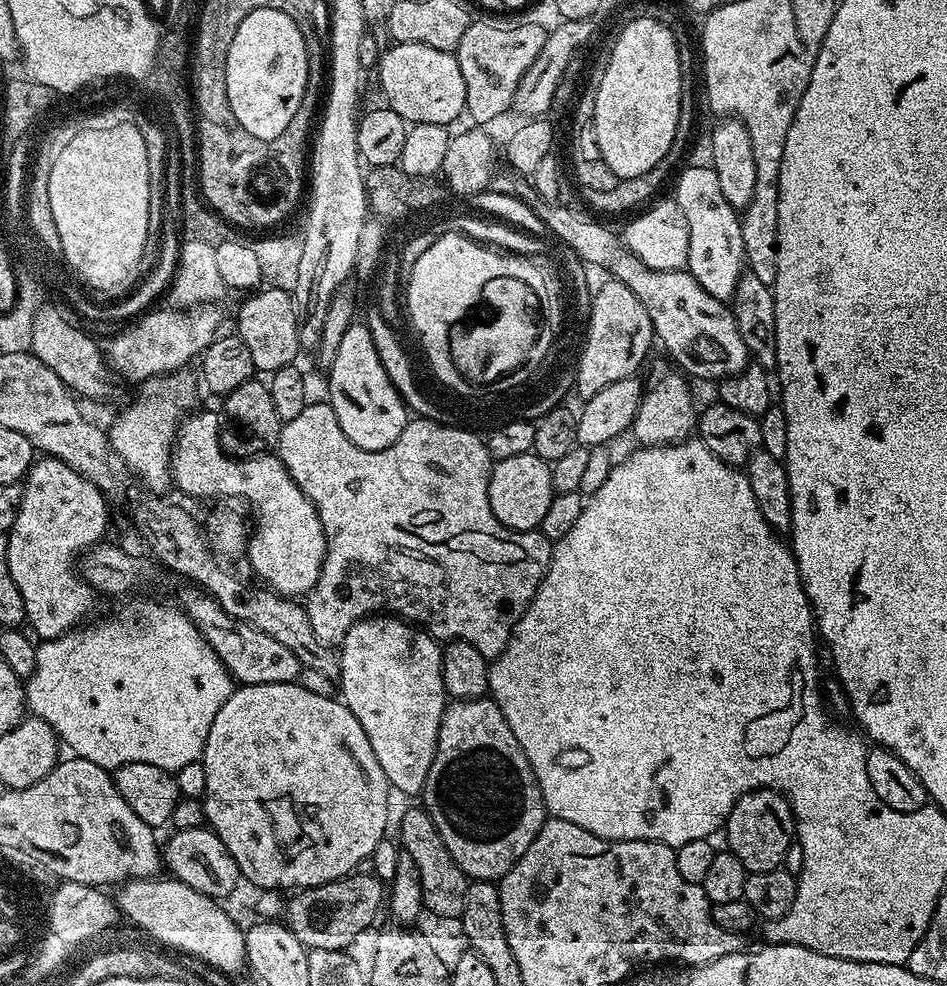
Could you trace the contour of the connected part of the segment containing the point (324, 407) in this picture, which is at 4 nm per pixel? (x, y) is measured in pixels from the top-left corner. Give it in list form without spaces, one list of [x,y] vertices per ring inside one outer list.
[[[310,402],[302,410],[302,414],[298,414],[298,418],[290,418],[281,423],[278,455],[280,461],[286,466],[290,478],[294,478],[294,482],[302,490],[302,494],[306,494],[306,498],[312,500],[318,518],[322,522],[326,542],[324,561],[318,582],[306,597],[306,607],[310,626],[314,626],[314,634],[318,634],[323,644],[339,646],[344,643],[350,626],[354,626],[359,620],[373,614],[391,614],[423,626],[428,635],[437,642],[463,642],[474,646],[474,650],[478,650],[478,654],[482,654],[490,662],[502,655],[506,646],[512,642],[512,629],[519,625],[520,615],[528,611],[538,586],[544,581],[546,570],[552,564],[554,544],[538,530],[515,532],[502,526],[502,522],[494,518],[494,510],[490,510],[488,497],[494,461],[489,452],[480,447],[476,439],[472,439],[472,436],[465,435],[463,432],[452,432],[448,424],[439,424],[427,418],[412,418],[402,430],[402,434],[398,434],[395,442],[386,446],[386,450],[373,452],[362,450],[354,446],[354,442],[350,442],[346,434],[342,434],[342,426],[338,426],[338,414],[334,414],[331,404]]]

